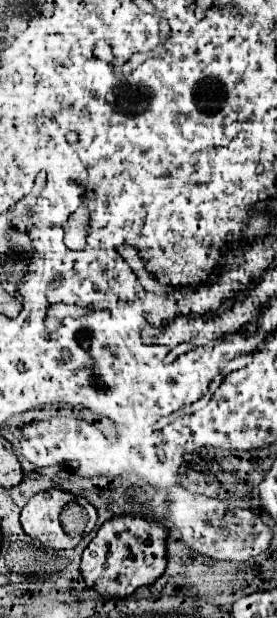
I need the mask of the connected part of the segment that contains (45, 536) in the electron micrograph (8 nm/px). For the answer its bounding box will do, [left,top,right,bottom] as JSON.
[21,488,97,550]

